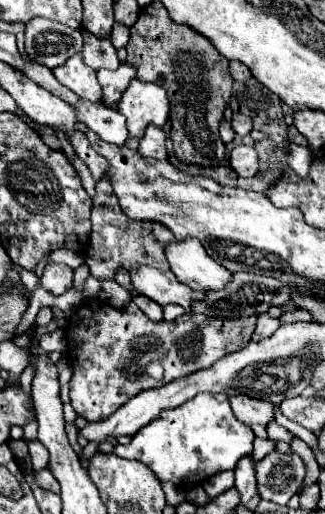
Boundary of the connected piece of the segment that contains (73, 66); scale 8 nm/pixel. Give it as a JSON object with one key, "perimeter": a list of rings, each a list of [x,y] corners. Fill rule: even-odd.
{"perimeter":[[[81,54],[71,56],[65,64],[53,68],[51,72],[63,86],[73,90],[77,96],[89,102],[101,102],[101,86],[97,82],[95,70],[83,64]]]}

